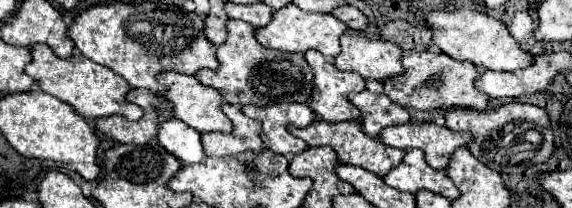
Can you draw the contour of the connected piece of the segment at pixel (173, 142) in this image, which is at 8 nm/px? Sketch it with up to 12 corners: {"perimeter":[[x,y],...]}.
{"perimeter":[[177,119],[159,125],[157,143],[183,165],[205,159],[201,133]]}

